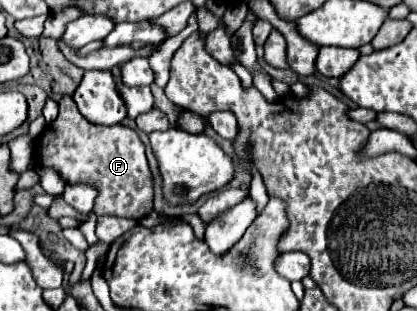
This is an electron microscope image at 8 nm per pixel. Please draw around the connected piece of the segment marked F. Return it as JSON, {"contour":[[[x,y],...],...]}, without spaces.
{"contour":[[[62,96],[58,104],[58,118],[34,138],[36,168],[54,168],[66,184],[94,186],[98,192],[94,202],[96,216],[118,216],[138,222],[152,214],[152,176],[138,134],[124,124],[98,126],[88,122],[78,112],[72,96]]]}

